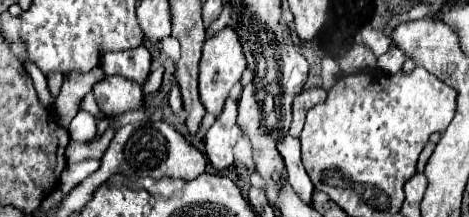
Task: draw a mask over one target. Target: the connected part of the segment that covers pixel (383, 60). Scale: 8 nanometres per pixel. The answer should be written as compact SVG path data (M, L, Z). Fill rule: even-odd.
M392 47L384 55L378 57L378 69L382 69L384 73L394 75L394 73L400 71L400 67L402 67L404 61L406 61L406 57L402 55L402 51L398 51L396 47Z

